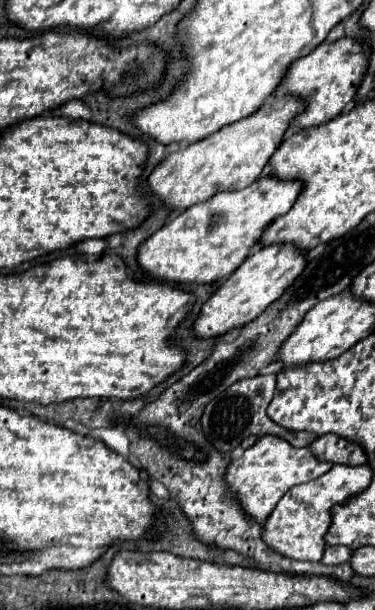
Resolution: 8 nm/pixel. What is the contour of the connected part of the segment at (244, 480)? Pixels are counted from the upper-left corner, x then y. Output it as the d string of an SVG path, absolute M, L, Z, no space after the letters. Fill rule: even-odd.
M267 434L257 438L257 442L247 448L239 458L235 458L227 468L227 484L237 494L243 510L257 522L265 524L277 502L285 496L285 492L297 484L309 482L325 474L333 464L327 460L319 460L313 456L311 448L295 448L287 440Z

